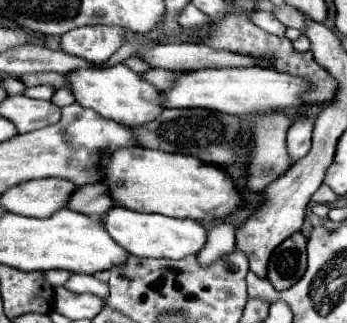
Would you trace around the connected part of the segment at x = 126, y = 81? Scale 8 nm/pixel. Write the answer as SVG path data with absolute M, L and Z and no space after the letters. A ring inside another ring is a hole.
M116 65L112 69L78 69L76 73L66 75L68 87L72 89L76 101L84 107L94 109L98 115L112 119L120 125L140 127L154 121L166 107L162 105L162 93L144 81L140 73L134 73L126 65Z

